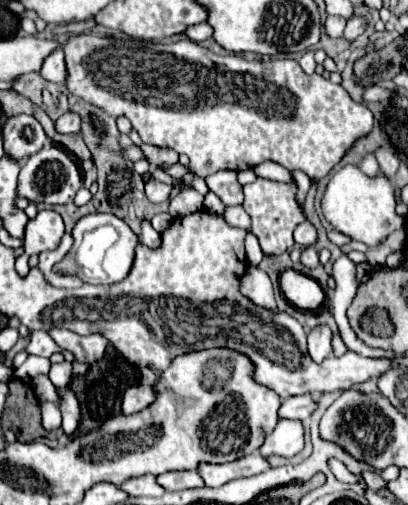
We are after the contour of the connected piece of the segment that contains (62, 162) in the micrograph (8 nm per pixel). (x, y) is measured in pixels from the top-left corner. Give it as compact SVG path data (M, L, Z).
M46 144L40 152L32 154L26 164L20 168L20 176L18 176L18 198L26 198L28 202L34 204L68 204L74 200L76 192L82 186L82 178L80 178L80 170L78 166L68 158L68 154L64 150L60 150L54 144Z

